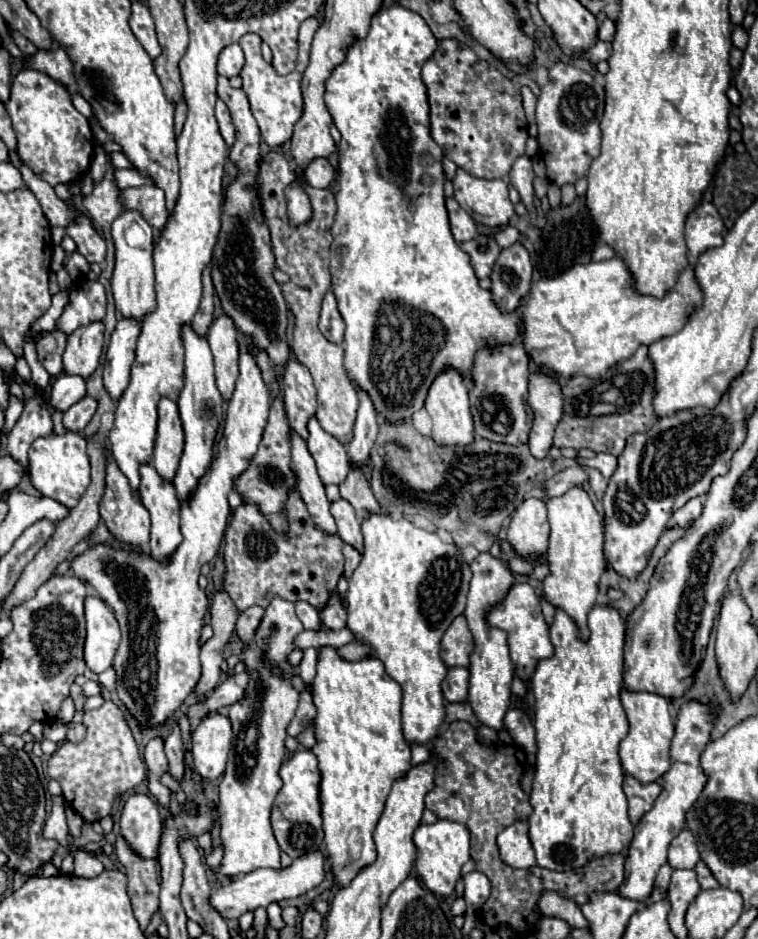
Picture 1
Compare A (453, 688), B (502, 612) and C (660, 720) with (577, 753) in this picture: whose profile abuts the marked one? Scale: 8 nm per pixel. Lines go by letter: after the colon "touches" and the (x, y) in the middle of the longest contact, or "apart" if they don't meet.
A: apart
B: touches (547, 657)
C: touches (626, 734)

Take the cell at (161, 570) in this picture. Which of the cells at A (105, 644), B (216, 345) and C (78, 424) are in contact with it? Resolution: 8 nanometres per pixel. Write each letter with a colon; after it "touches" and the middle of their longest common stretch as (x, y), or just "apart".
A: touches (115, 618)
B: touches (238, 371)
C: apart

